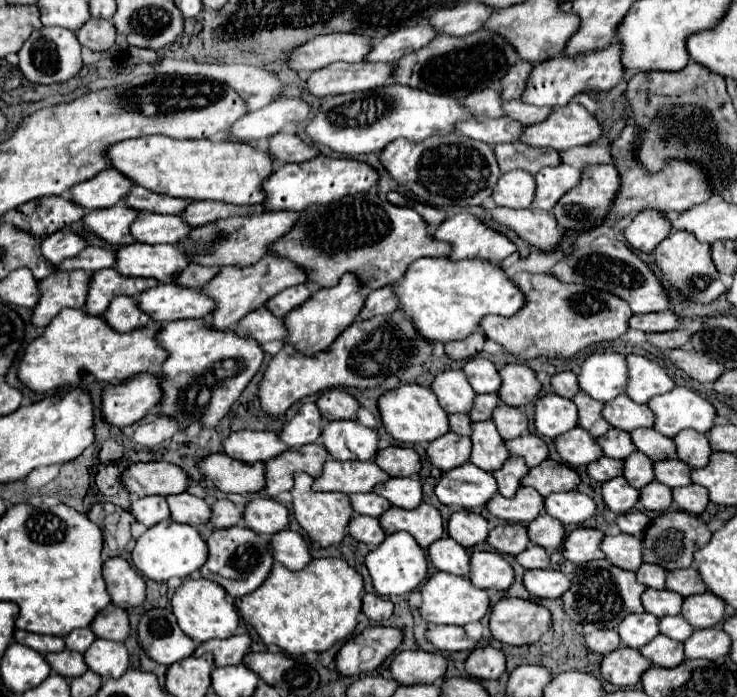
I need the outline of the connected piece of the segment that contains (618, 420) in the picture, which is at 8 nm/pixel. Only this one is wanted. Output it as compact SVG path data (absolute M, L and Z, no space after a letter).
M621 394L605 404L603 418L619 430L635 430L635 428L651 428L655 424L655 414L649 406L633 402L627 394Z

